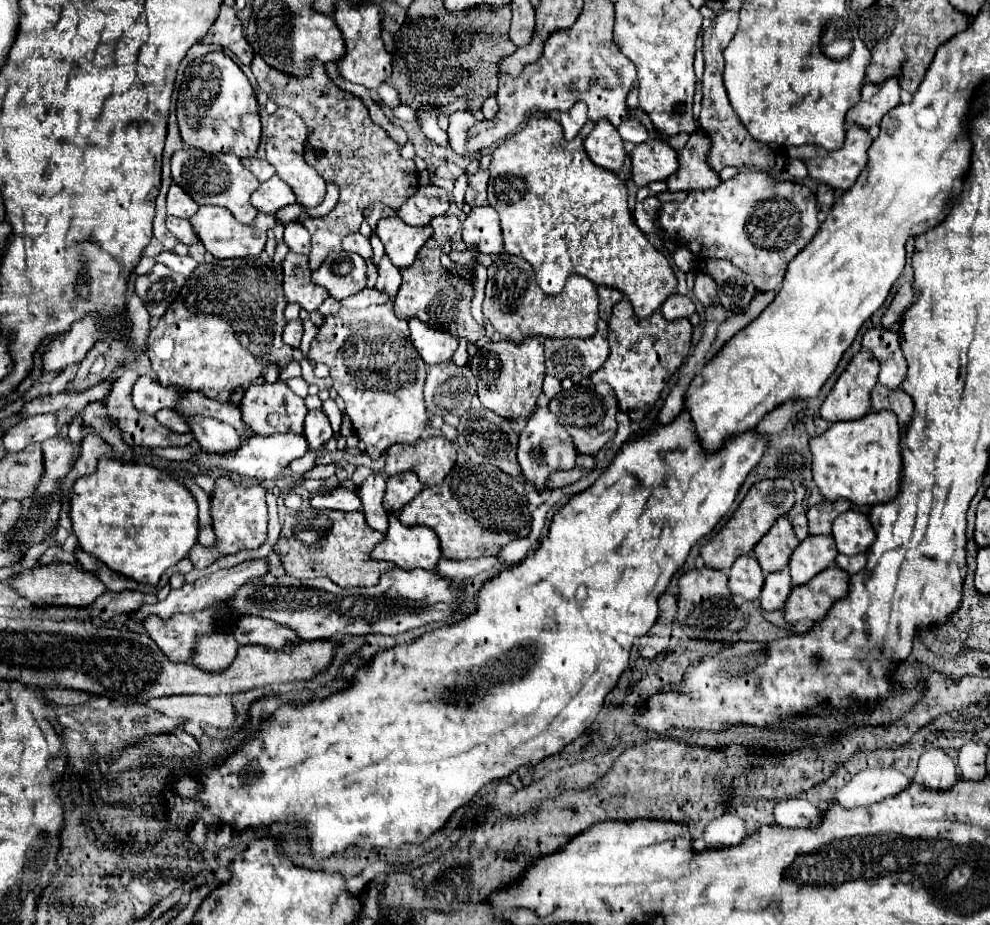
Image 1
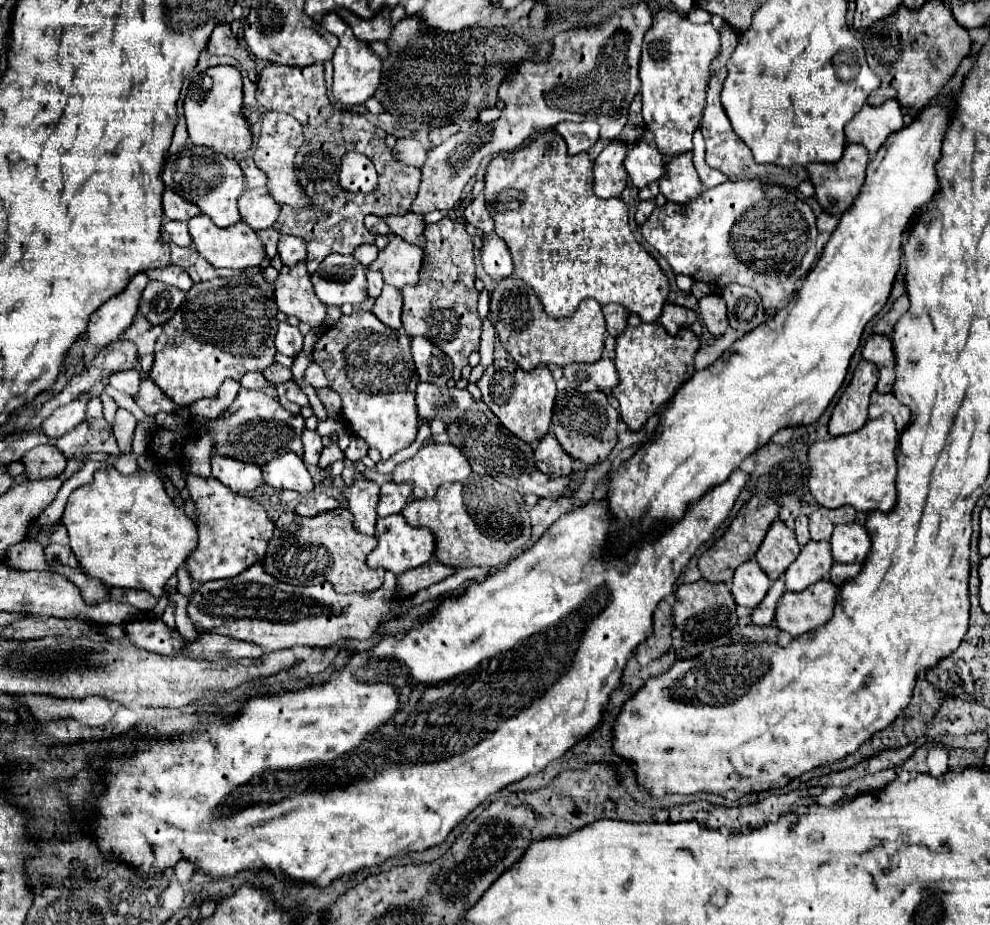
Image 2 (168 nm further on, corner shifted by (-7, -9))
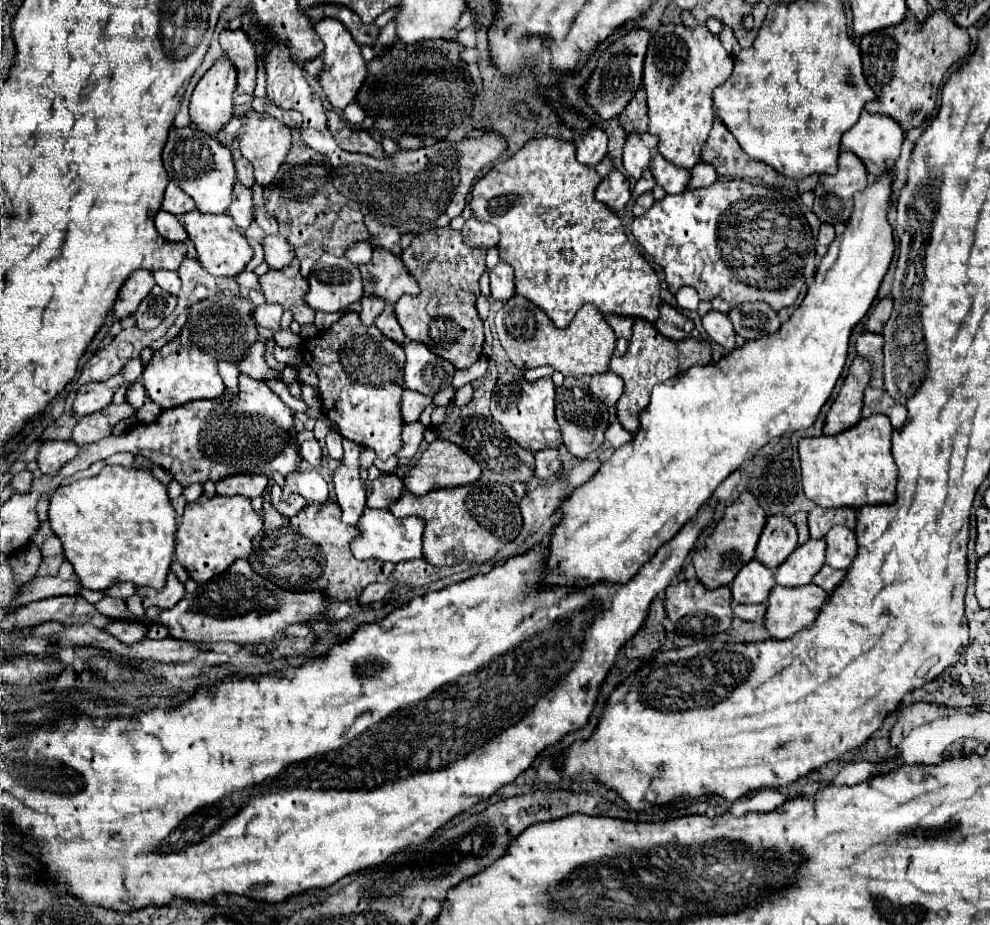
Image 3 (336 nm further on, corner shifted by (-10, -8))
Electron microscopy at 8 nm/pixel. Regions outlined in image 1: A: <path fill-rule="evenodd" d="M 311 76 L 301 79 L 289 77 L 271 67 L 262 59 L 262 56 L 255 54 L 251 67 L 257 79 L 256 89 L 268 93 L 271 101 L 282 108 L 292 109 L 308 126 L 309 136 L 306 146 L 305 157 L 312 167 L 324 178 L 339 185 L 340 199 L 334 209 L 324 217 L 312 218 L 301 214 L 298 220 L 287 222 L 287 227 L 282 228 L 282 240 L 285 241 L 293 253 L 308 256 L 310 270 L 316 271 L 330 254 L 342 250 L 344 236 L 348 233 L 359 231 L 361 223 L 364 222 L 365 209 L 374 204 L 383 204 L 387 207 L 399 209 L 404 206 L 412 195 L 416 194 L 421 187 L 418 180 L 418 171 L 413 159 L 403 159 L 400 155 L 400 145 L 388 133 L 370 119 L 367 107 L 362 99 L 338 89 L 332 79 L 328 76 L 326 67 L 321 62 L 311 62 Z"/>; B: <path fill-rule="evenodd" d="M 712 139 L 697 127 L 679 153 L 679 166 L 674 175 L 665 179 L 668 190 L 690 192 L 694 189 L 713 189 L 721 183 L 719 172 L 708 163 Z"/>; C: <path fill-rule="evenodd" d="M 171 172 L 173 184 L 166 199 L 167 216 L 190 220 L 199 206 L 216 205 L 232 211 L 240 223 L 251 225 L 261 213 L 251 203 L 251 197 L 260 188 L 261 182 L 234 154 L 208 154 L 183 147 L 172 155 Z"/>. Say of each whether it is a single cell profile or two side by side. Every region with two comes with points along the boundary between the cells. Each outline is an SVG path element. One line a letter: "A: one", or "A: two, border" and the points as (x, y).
A: two, border (296, 221), (309, 233), (310, 249), (308, 255)
B: one
C: two, border (173, 184), (178, 184), (199, 205)

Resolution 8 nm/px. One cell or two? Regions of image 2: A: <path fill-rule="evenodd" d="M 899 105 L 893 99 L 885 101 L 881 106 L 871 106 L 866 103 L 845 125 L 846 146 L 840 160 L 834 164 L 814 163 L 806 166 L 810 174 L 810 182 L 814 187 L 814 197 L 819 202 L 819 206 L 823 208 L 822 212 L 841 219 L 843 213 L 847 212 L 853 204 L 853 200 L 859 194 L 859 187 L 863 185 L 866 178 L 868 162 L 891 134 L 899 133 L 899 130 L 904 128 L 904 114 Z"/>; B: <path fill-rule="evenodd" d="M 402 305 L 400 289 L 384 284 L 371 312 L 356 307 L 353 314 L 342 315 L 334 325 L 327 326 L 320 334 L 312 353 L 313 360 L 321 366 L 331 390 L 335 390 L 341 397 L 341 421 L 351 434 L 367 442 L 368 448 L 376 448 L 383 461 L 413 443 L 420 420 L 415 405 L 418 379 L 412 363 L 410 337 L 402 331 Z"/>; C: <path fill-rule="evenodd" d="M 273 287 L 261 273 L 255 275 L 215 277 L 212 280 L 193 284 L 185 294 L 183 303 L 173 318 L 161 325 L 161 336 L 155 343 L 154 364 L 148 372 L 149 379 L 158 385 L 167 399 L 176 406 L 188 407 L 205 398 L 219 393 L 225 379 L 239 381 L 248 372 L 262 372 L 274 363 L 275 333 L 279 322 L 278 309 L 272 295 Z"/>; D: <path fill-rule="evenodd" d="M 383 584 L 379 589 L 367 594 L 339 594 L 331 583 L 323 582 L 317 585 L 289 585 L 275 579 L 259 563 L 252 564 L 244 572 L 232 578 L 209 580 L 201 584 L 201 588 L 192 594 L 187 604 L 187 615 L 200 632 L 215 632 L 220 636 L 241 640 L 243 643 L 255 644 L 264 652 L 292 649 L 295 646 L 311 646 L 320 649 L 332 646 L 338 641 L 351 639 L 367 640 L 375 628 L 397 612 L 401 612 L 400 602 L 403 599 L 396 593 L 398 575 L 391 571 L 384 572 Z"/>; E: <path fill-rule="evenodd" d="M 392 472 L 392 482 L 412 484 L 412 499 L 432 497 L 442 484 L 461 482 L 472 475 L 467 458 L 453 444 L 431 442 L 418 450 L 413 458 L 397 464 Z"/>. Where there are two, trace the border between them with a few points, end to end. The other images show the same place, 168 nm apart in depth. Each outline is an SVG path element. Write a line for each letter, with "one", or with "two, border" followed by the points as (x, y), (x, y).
A: two, border (846, 143), (862, 145), (871, 157)
B: two, border (372, 311), (388, 327), (401, 331)
C: one
D: one
E: one

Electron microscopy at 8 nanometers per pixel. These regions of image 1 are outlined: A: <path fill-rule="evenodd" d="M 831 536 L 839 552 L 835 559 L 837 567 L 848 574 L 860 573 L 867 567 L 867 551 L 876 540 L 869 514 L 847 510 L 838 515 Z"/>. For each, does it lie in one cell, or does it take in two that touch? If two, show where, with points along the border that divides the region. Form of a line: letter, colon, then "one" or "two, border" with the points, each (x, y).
A: two, border (866, 553), (852, 555), (839, 554)

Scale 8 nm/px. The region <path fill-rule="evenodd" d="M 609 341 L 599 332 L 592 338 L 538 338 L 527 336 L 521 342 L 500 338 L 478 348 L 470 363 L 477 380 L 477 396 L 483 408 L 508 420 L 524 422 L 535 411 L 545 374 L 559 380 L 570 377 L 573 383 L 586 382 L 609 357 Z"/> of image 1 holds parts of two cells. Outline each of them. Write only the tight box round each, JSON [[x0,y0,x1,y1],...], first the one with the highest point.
[[543,332,609,384],[470,336,545,422]]

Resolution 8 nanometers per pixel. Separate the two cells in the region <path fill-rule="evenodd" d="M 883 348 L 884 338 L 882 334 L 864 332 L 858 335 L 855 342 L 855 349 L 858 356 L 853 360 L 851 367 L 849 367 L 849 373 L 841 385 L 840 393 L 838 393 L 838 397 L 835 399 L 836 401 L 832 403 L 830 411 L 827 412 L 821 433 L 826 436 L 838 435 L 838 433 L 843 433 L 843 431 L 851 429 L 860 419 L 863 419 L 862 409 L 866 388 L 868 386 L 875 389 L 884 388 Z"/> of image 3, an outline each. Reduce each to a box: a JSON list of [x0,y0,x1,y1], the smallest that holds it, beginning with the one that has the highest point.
[[855,332,884,389],[821,356,872,435]]

